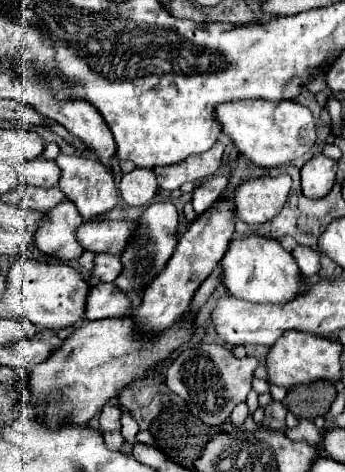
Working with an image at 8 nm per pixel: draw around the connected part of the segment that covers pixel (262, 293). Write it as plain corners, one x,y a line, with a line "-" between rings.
250,235
244,241
232,241
220,265
224,269
222,283
236,299
250,303
288,303
306,291
296,259
272,237

